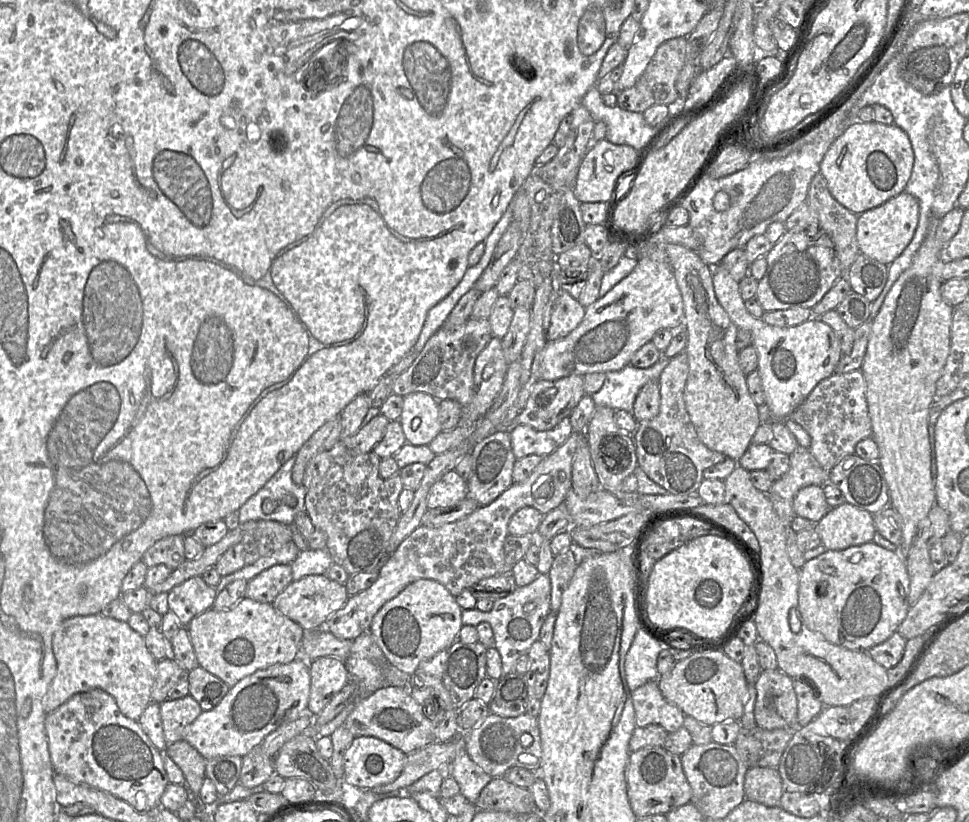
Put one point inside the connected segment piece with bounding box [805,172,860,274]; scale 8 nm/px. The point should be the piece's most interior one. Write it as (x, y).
(834, 219)

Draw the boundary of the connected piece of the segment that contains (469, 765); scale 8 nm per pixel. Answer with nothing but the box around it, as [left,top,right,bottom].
[450,749,492,805]

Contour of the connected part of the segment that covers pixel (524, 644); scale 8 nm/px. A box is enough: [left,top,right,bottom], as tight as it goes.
[462,574,551,677]

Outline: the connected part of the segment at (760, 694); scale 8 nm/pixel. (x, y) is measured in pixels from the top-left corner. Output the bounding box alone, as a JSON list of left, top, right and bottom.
[755,670,798,731]

